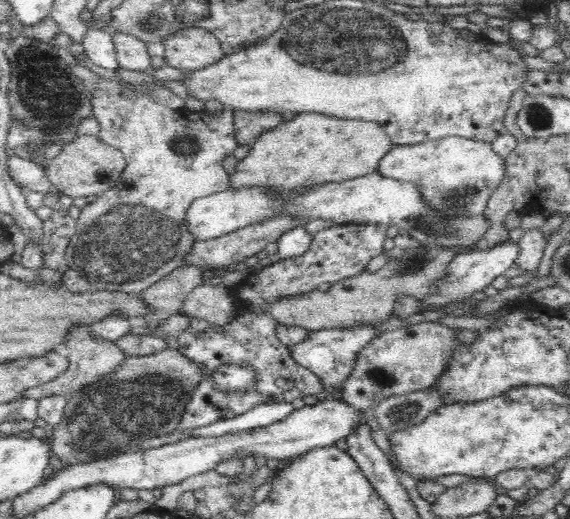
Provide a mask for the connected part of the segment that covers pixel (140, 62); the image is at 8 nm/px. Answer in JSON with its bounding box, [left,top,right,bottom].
[112,31,150,70]

